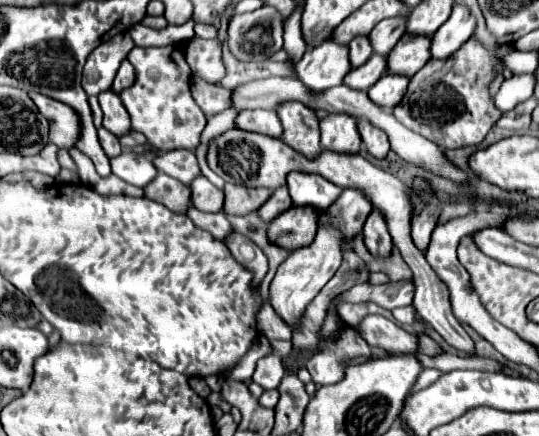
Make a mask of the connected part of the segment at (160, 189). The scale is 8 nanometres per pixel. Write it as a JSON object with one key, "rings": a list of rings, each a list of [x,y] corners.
{"rings":[[[158,173],[158,177],[150,185],[146,185],[144,193],[148,199],[158,201],[160,205],[168,207],[172,213],[178,213],[178,215],[186,215],[192,205],[190,189],[178,183],[178,179],[166,177],[164,173]]]}

